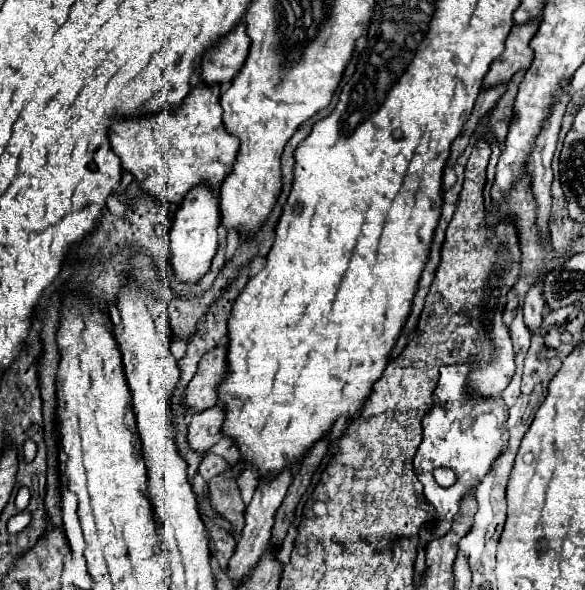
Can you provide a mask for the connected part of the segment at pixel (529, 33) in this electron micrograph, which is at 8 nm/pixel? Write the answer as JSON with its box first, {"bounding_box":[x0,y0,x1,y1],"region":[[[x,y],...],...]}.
{"bounding_box":[483,22,539,88],"region":[[[529,22],[523,26],[513,26],[509,34],[509,42],[505,42],[505,54],[493,62],[489,74],[485,76],[483,88],[507,84],[515,72],[529,68],[533,60],[533,50],[529,50],[529,42],[535,36],[539,22]]]}

